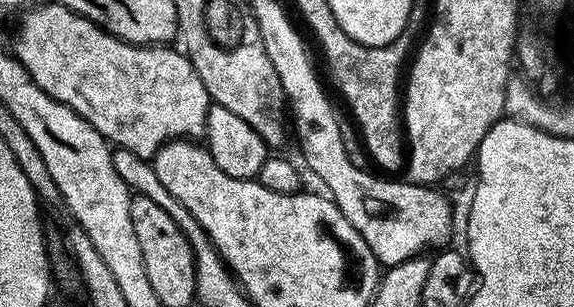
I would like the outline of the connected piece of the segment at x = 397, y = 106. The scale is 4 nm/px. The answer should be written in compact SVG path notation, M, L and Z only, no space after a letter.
M405 29L393 43L385 47L367 47L349 35L348 41L354 42L354 45L360 44L360 49L366 49L356 51L360 71L334 73L330 77L338 77L335 88L340 90L341 97L348 102L348 107L360 126L360 135L364 138L364 147L368 150L369 157L381 167L381 172L396 173L392 171L399 167L401 170L406 163L406 135L402 130L402 72L413 50L411 30Z

